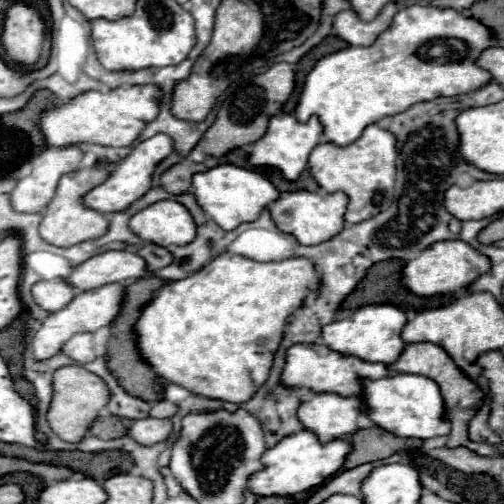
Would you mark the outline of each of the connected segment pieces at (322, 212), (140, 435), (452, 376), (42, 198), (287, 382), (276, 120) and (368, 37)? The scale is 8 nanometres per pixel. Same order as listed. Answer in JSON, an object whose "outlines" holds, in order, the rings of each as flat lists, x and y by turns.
{"outlines":[[[296,190,282,194,272,206,268,206,270,216,274,224,286,232,292,234,302,246,312,246,326,242,328,238,336,236,344,228,344,212,348,206,348,196,344,192,334,194,322,194,322,192,308,192,308,190]],[[144,418,144,420,136,420,130,426,128,436,142,446,152,446,152,444,158,444,158,442,166,440,170,436,170,432,172,432,172,422,170,420]],[[432,342,406,344,400,358,396,362,388,364,388,370,392,370,392,372,414,372,414,374,420,374,420,376,434,380,440,386,440,394,444,400,444,418,452,422,452,434,460,434,460,436,448,436,448,444,446,444,448,448,464,446,464,448,468,448,480,456,494,456,496,454,496,448,492,448,490,444,476,444,476,442,468,440,468,420,472,418,476,406,480,404,480,390,454,366,452,358,446,354,444,348,440,348]],[[78,146,44,148,34,158,32,172,20,178,16,188,12,190,12,208,16,212,42,212,56,192,58,178,76,170,82,156,84,154]],[[316,340,312,344,294,344,286,350,286,364,282,370,282,386,286,388,306,388,316,394,328,392,338,396,360,396,362,386,360,378,382,378,388,376,386,364,372,364,350,356,340,356,324,346,324,342]],[[278,112,270,118,266,134,252,144,252,150,248,154,248,164,258,166,258,168,270,166,270,168,280,170,286,180,296,180,302,174,302,170,306,168,308,156,310,156,312,148,320,142,320,138,322,138,322,126,320,126,318,118,310,118,306,124,300,124,300,122,296,122,296,118,292,114]],[[386,4,372,22,362,22,354,10,344,10,334,16,332,30,338,38,352,46,370,46,390,26,396,12,396,4]]]}

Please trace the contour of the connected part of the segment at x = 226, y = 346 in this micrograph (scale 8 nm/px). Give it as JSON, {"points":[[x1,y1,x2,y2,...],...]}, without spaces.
{"points":[[222,252,198,272,156,290,136,322,136,348,160,378,200,396,244,404,268,378,286,318,318,286,308,258,256,262]]}

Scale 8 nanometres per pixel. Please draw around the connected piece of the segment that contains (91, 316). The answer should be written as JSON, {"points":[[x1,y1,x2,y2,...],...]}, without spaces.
{"points":[[106,284,88,292,80,292,78,296,74,296,74,300,58,312,52,312,36,330,34,340,32,340,32,352,36,360,48,360,54,354,60,352,60,348,74,338,76,334,82,332,96,332,98,328,110,326,110,322,116,318,116,314,120,314,120,298,124,294,124,286,122,284]]}

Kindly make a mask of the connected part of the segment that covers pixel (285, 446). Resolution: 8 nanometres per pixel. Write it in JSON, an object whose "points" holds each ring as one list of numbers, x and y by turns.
{"points":[[310,430,290,434,262,454,266,468,248,478,248,490,252,490,256,496,294,496,298,492,314,490,342,468,348,450,350,446,344,438,320,442]]}

